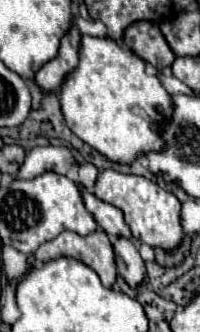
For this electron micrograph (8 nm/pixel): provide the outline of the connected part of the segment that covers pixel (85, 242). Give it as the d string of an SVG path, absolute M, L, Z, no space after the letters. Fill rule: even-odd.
M63 231L53 241L43 243L33 255L39 263L47 263L57 257L73 257L77 261L83 261L99 275L105 287L111 287L117 277L113 247L105 233L95 231L87 237L81 237L73 231Z

